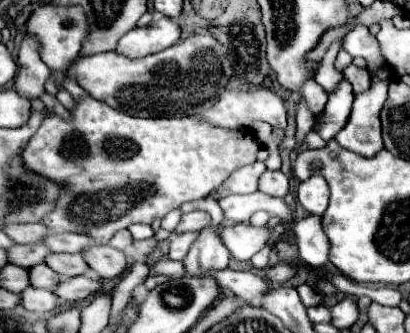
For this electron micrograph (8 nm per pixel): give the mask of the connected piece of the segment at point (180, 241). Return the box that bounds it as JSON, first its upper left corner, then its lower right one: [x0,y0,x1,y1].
[168,233,198,261]

